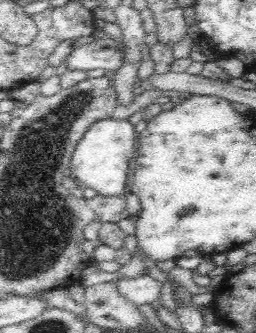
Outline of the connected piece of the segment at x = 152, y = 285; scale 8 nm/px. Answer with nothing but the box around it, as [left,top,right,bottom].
[115,274,160,307]

